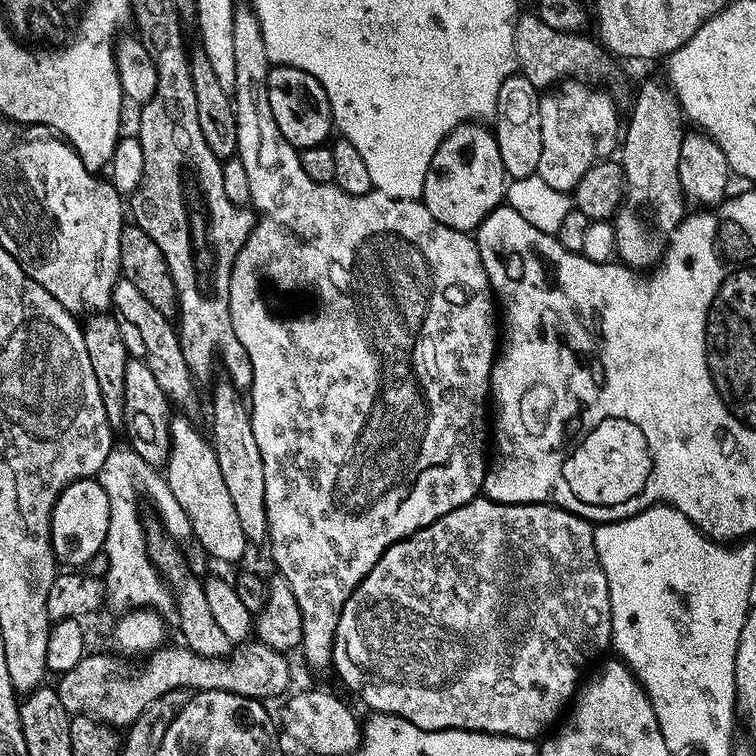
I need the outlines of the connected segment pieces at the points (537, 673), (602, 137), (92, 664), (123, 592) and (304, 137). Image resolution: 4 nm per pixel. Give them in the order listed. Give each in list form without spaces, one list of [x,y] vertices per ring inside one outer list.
[[[477,498],[458,506],[458,510],[438,518],[414,535],[391,544],[382,558],[378,558],[370,574],[362,578],[340,611],[331,665],[338,675],[345,676],[360,691],[361,698],[372,707],[373,713],[389,712],[391,716],[401,716],[406,718],[406,722],[414,722],[414,726],[427,732],[465,728],[468,732],[493,732],[495,736],[535,741],[536,736],[545,735],[544,727],[547,724],[557,723],[556,715],[563,710],[564,703],[566,708],[575,697],[582,680],[580,671],[595,656],[609,651],[611,643],[610,590],[606,586],[602,562],[598,562],[593,525],[554,504],[499,504],[496,500]]]
[[[576,78],[565,79],[540,98],[542,156],[536,175],[561,194],[571,193],[593,164],[609,159],[622,136],[622,120],[620,124],[616,117],[615,102],[606,93],[579,82]]]
[[[245,642],[233,647],[226,658],[203,656],[187,646],[179,646],[180,648],[168,647],[161,646],[157,648],[145,659],[148,661],[141,668],[134,669],[127,668],[122,661],[115,660],[112,656],[103,656],[100,652],[94,653],[93,656],[85,654],[73,669],[59,677],[60,684],[55,685],[62,706],[66,706],[66,710],[72,716],[93,717],[101,722],[129,726],[146,710],[146,706],[150,702],[156,698],[161,698],[162,694],[166,694],[167,691],[172,691],[175,688],[186,688],[201,692],[233,692],[239,696],[248,696],[252,700],[268,702],[271,696],[282,695],[292,684],[292,668],[288,665],[289,657],[285,653],[259,642]]]
[[[114,446],[102,462],[98,479],[110,506],[110,518],[102,552],[109,556],[109,570],[106,575],[106,600],[119,610],[151,610],[168,618],[174,612],[174,596],[155,564],[148,557],[145,521],[140,521],[140,488],[136,476],[144,476],[140,484],[156,499],[160,512],[166,519],[178,516],[180,507],[174,494],[168,489],[168,481],[159,471],[150,470],[141,456],[131,446]]]
[[[276,66],[268,73],[268,93],[270,110],[274,110],[274,118],[282,134],[298,150],[323,145],[333,135],[334,121],[330,98],[326,98],[326,90],[320,85],[318,78],[305,72]]]

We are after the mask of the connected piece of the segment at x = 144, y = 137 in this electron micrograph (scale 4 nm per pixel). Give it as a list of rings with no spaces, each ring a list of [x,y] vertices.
[[[153,98],[143,103],[139,110],[136,135],[139,138],[139,145],[142,146],[143,174],[139,186],[129,197],[128,208],[133,223],[153,238],[155,244],[158,245],[160,236],[168,236],[168,232],[190,231],[190,222],[182,206],[178,174],[180,140],[174,118],[159,99]]]

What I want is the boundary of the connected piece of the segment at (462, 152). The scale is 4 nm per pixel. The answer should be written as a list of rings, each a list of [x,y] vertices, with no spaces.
[[[480,122],[459,124],[438,146],[424,179],[422,203],[438,222],[471,233],[505,199],[506,173],[496,133]]]

